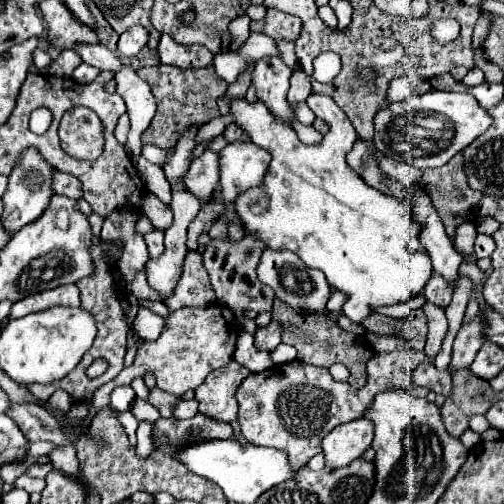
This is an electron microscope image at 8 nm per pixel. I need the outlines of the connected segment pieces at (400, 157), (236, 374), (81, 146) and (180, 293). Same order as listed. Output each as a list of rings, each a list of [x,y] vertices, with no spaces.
[[[431,90],[427,94],[411,96],[395,102],[375,114],[373,144],[389,158],[411,164],[419,170],[439,168],[447,164],[457,152],[467,148],[479,134],[491,126],[491,116],[469,92]]]
[[[235,360],[215,370],[215,374],[209,374],[205,382],[195,390],[195,400],[199,400],[199,412],[225,422],[237,420],[235,390],[249,374],[251,370]]]
[[[75,106],[65,112],[59,124],[59,138],[61,148],[69,156],[95,160],[103,154],[103,124],[99,116],[85,106]]]
[[[189,250],[183,262],[183,274],[175,288],[175,296],[164,302],[169,310],[183,306],[207,306],[215,302],[215,292],[209,282],[209,274],[203,266],[203,258],[197,250]]]

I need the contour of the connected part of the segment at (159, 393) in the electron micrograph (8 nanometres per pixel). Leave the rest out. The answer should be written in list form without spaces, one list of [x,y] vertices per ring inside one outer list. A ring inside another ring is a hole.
[[[151,388],[151,390],[149,390],[149,398],[147,398],[147,402],[151,402],[151,404],[161,412],[163,418],[173,416],[173,410],[175,410],[175,406],[177,406],[179,400],[181,400],[181,396],[163,392],[161,388]]]

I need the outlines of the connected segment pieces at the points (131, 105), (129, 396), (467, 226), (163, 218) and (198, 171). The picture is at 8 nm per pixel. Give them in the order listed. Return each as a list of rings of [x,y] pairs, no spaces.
[[[127,64],[115,74],[115,82],[117,82],[115,90],[125,100],[127,114],[131,118],[131,132],[125,148],[127,148],[127,154],[131,154],[131,158],[135,160],[143,148],[141,132],[149,126],[155,114],[155,98],[149,90],[149,84],[143,78],[139,78],[135,68]]]
[[[123,386],[123,388],[115,388],[111,394],[111,406],[117,410],[129,410],[131,404],[135,400],[135,392],[131,386]]]
[[[464,222],[456,230],[455,249],[467,257],[473,257],[475,255],[474,242],[476,235],[475,223]]]
[[[147,194],[147,198],[143,198],[143,206],[143,214],[153,222],[155,228],[167,230],[173,224],[173,210],[163,204],[155,194]]]
[[[205,150],[199,158],[193,160],[191,170],[185,174],[183,182],[201,200],[209,200],[219,184],[219,154]]]

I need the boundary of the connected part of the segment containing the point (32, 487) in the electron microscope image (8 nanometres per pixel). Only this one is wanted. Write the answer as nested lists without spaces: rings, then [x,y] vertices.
[[[23,474],[23,476],[19,476],[19,478],[15,480],[15,488],[23,488],[23,490],[29,492],[29,494],[42,492],[45,486],[46,482],[44,479],[31,478],[31,476],[27,476],[27,474]]]

